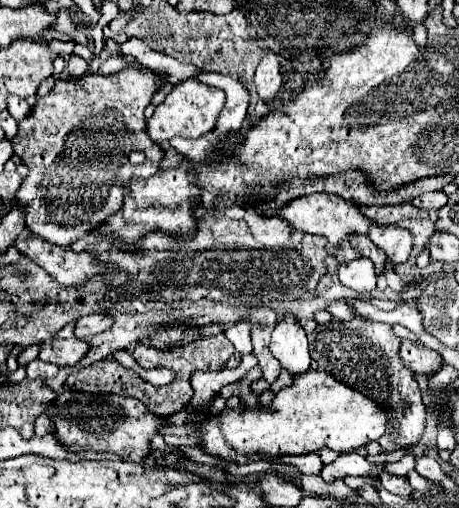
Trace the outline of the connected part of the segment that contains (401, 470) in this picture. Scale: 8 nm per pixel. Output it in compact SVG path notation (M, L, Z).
M404 455L400 461L390 464L383 465L396 465L394 471L388 471L389 473L398 475L398 476L407 476L410 471L415 469L416 459L412 455Z

